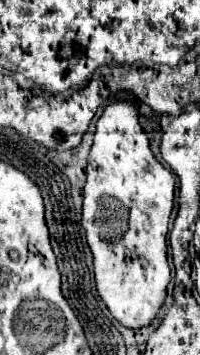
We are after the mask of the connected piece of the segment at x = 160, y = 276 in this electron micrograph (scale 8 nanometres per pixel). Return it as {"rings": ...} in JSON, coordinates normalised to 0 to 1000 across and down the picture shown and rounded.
{"rings":[[[655,287],[545,293],[485,338],[485,372],[435,451],[435,513],[415,530],[405,631],[465,715],[475,806],[555,890],[625,924],[745,918],[825,856],[855,761],[835,744],[835,631],[875,563],[875,496],[775,451],[745,394],[695,355],[685,304]]]}

